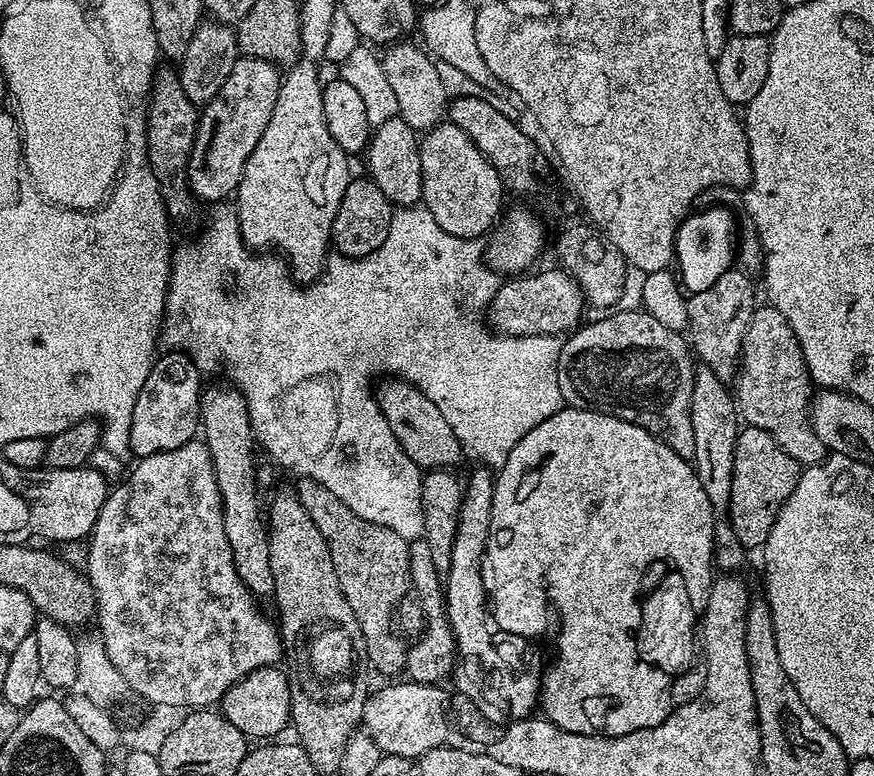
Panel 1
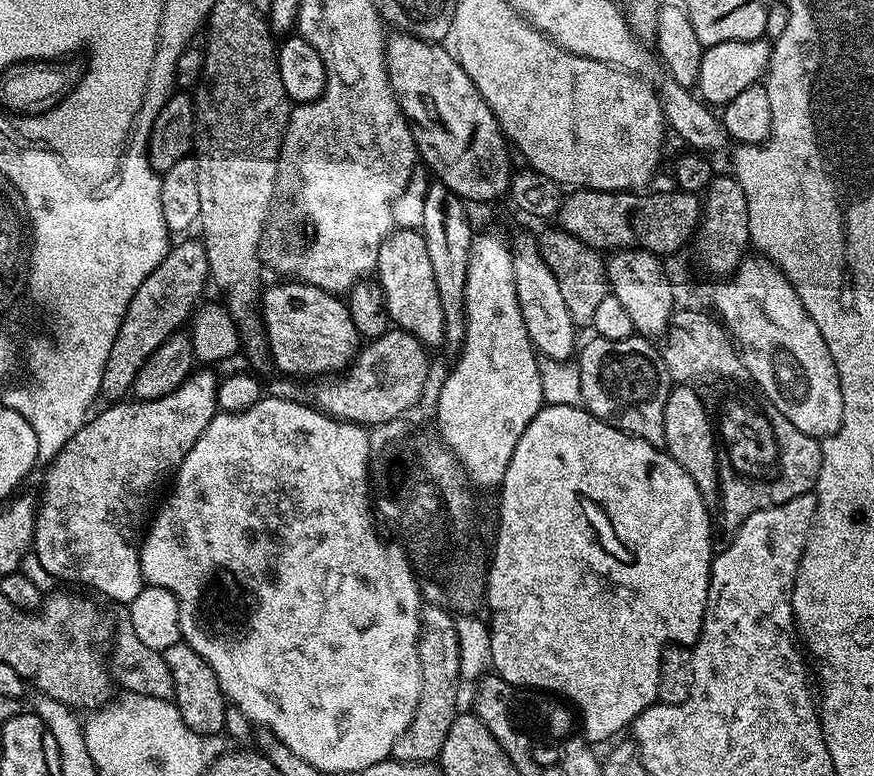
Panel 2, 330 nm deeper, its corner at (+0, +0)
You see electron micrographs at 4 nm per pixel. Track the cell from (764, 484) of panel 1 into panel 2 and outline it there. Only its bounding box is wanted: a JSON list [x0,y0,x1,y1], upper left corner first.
[663,384,824,549]

